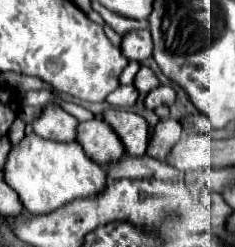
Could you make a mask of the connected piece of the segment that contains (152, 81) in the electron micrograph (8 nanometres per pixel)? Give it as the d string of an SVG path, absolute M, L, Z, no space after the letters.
M141 66L141 70L139 70L137 76L135 76L133 86L135 86L139 92L151 92L157 84L159 84L159 80L157 80L157 76L153 74L153 70L147 68L147 66Z

